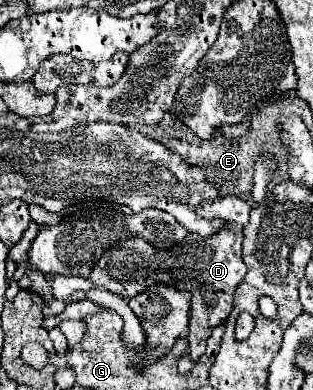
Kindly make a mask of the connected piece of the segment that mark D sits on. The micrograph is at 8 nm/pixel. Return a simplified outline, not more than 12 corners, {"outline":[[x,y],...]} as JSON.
{"outline":[[241,227],[157,249],[125,239],[89,281],[125,299],[191,293],[189,357],[205,353],[247,269]]}

